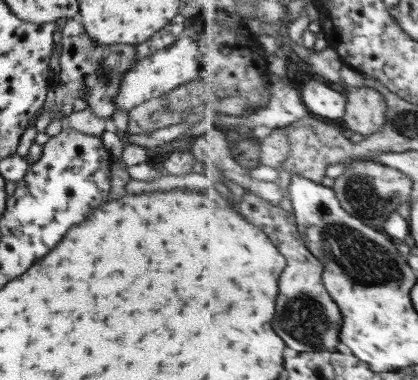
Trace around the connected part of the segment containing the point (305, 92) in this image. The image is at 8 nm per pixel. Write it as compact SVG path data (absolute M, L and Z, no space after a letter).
M315 78L309 80L301 91L303 102L311 114L326 119L343 119L346 112L347 97L333 90L326 83Z

